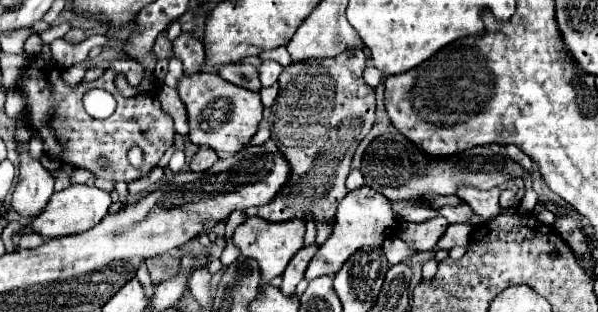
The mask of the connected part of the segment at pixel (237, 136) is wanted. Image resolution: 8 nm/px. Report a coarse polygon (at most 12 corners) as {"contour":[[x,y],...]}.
{"contour":[[183,75],[189,141],[237,153],[263,119],[259,93]]}

